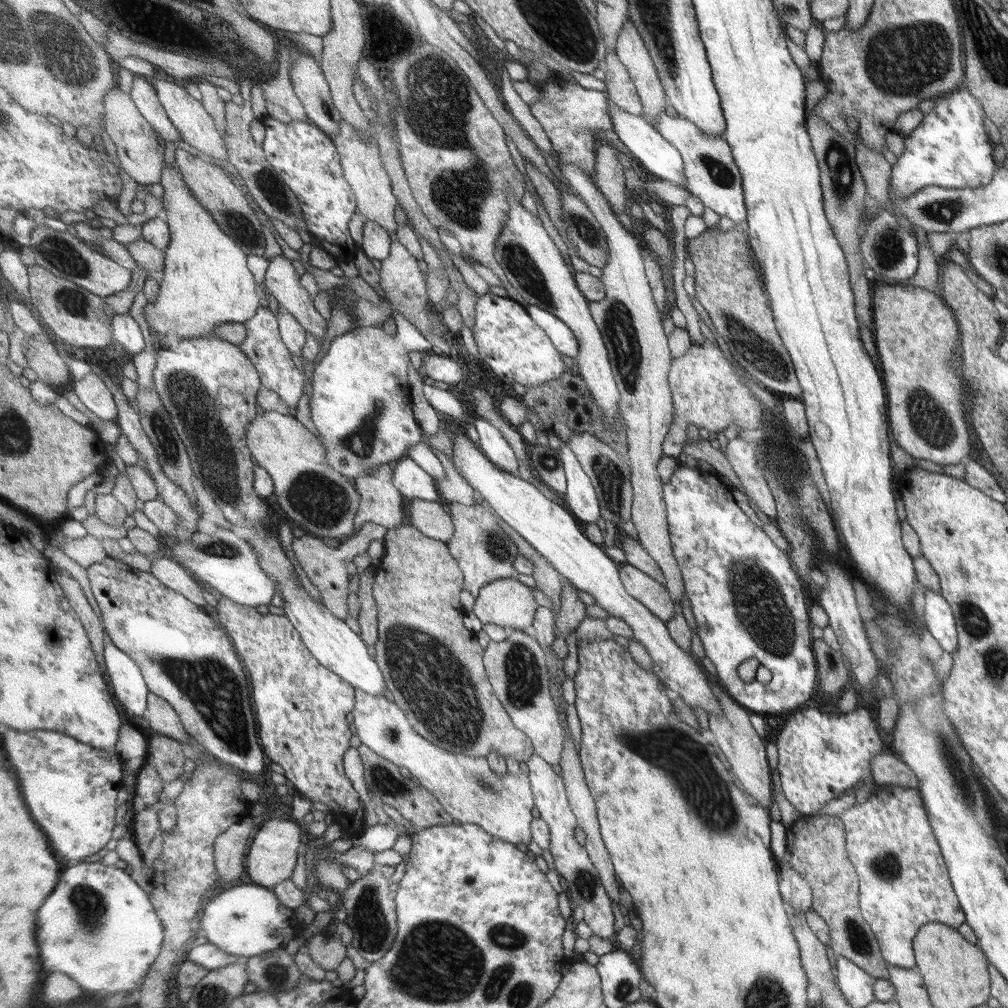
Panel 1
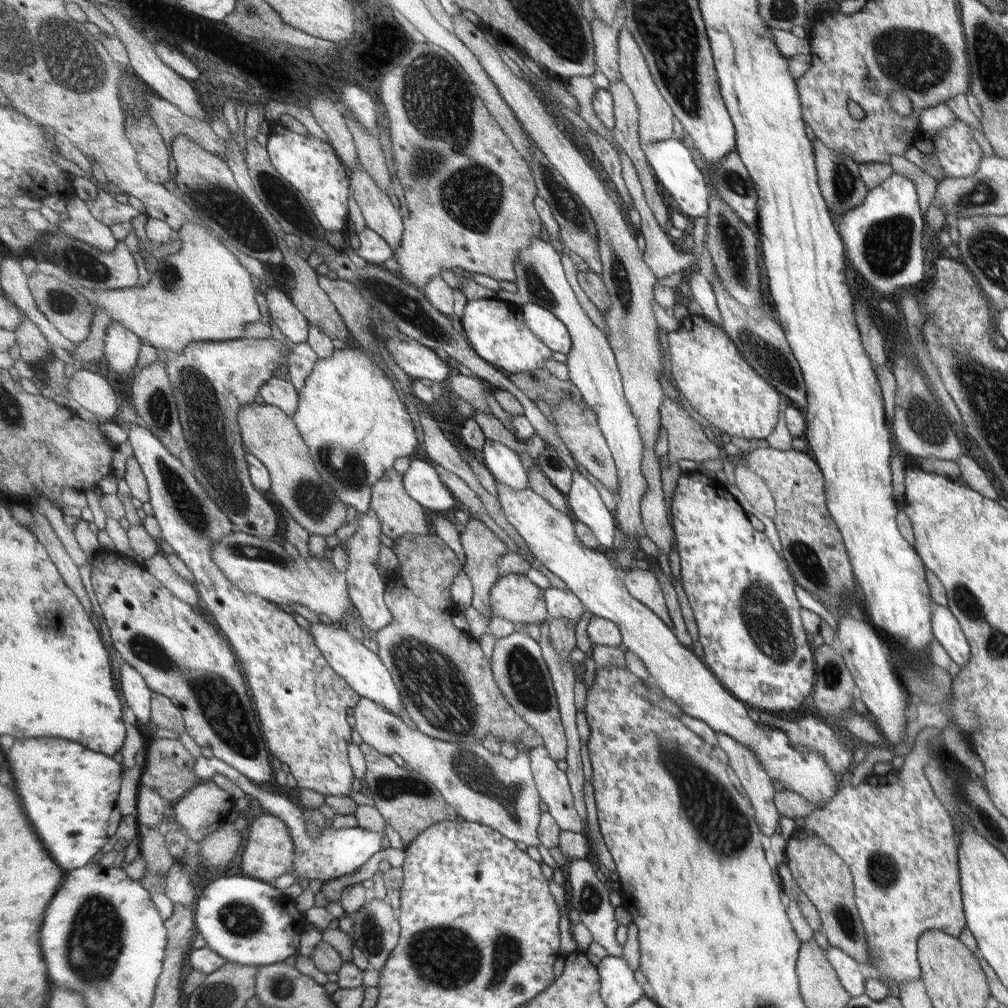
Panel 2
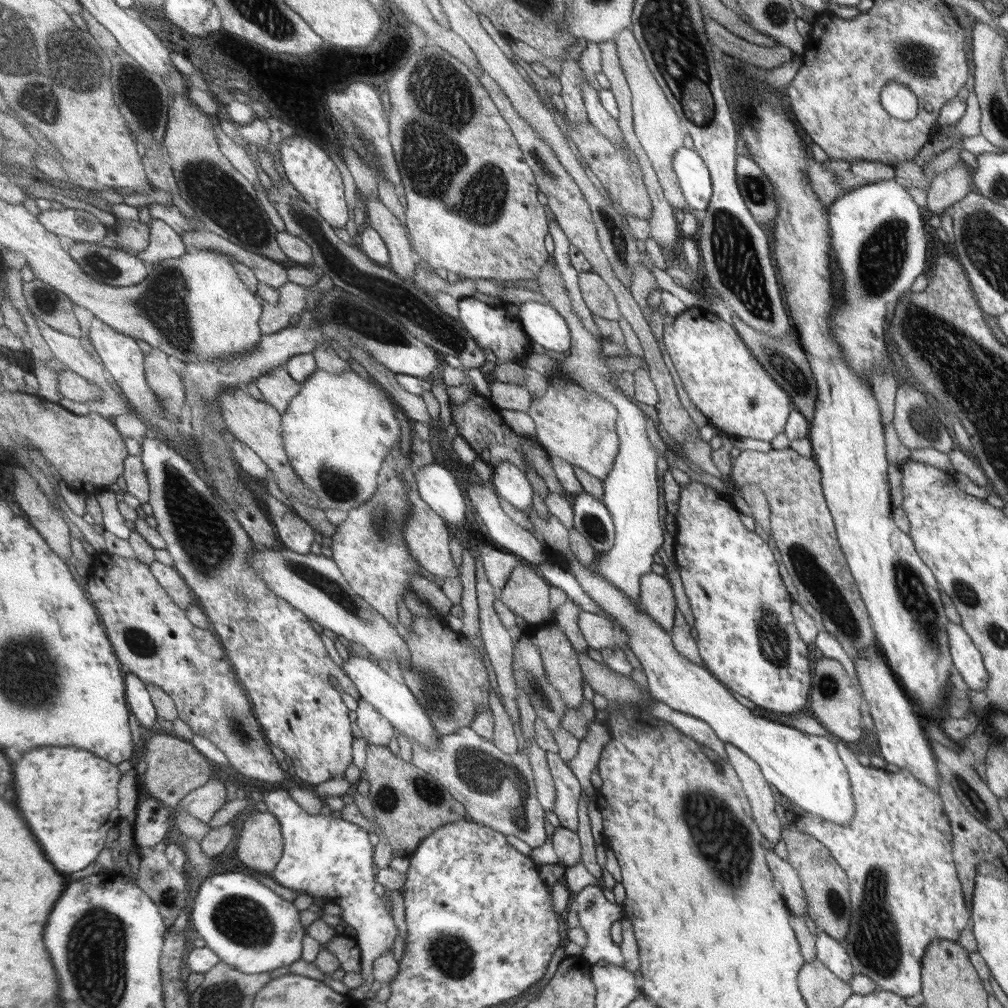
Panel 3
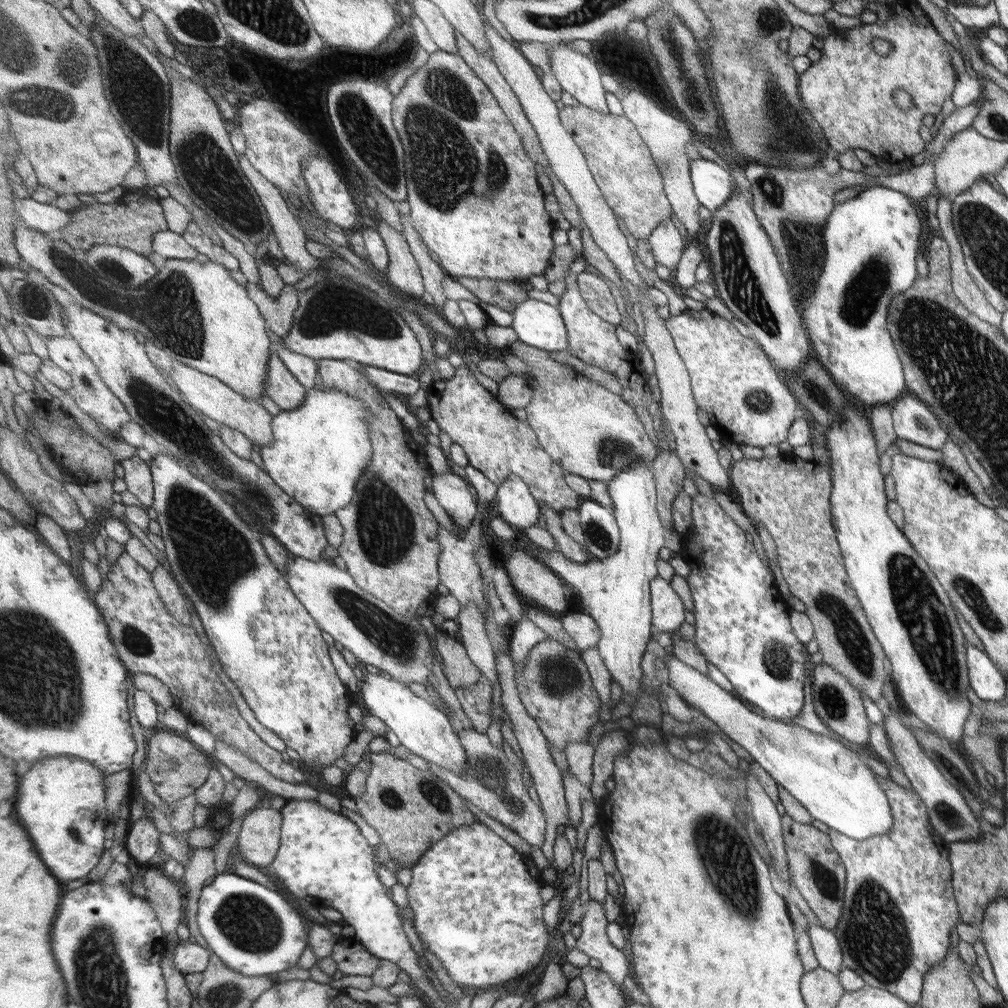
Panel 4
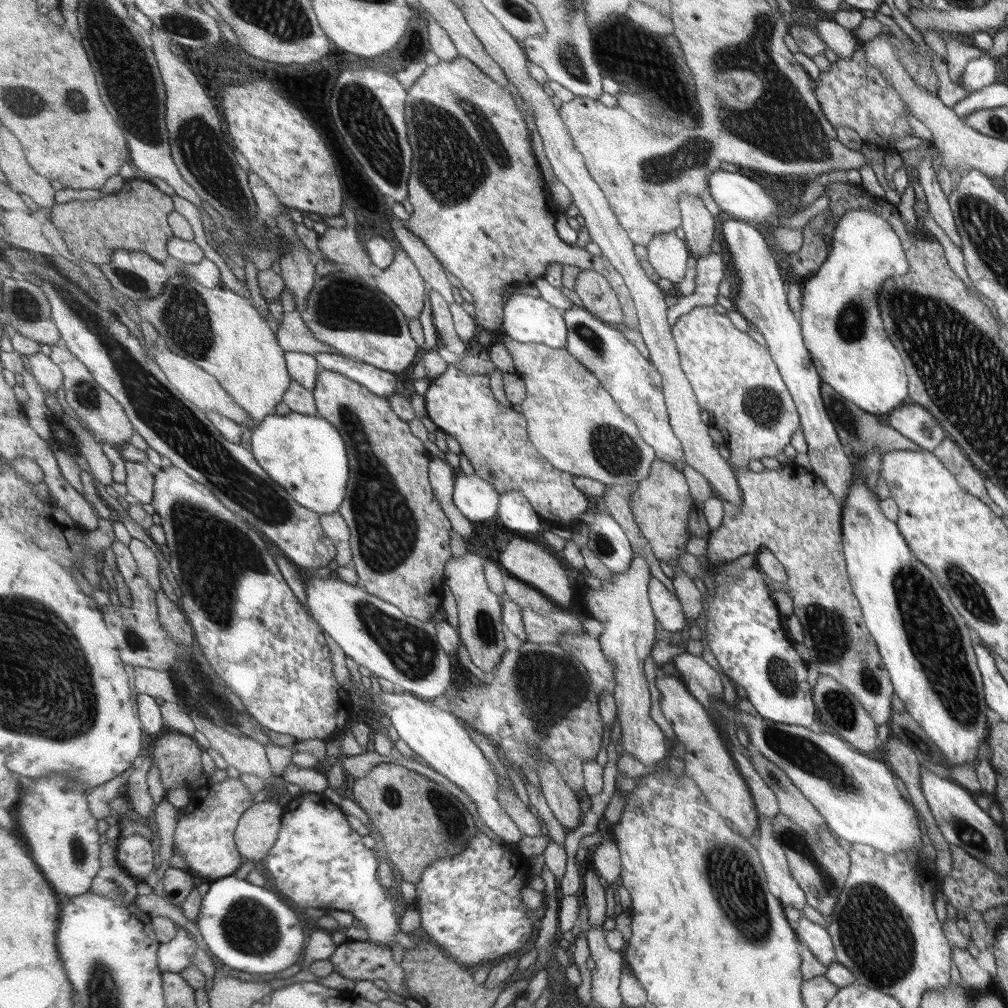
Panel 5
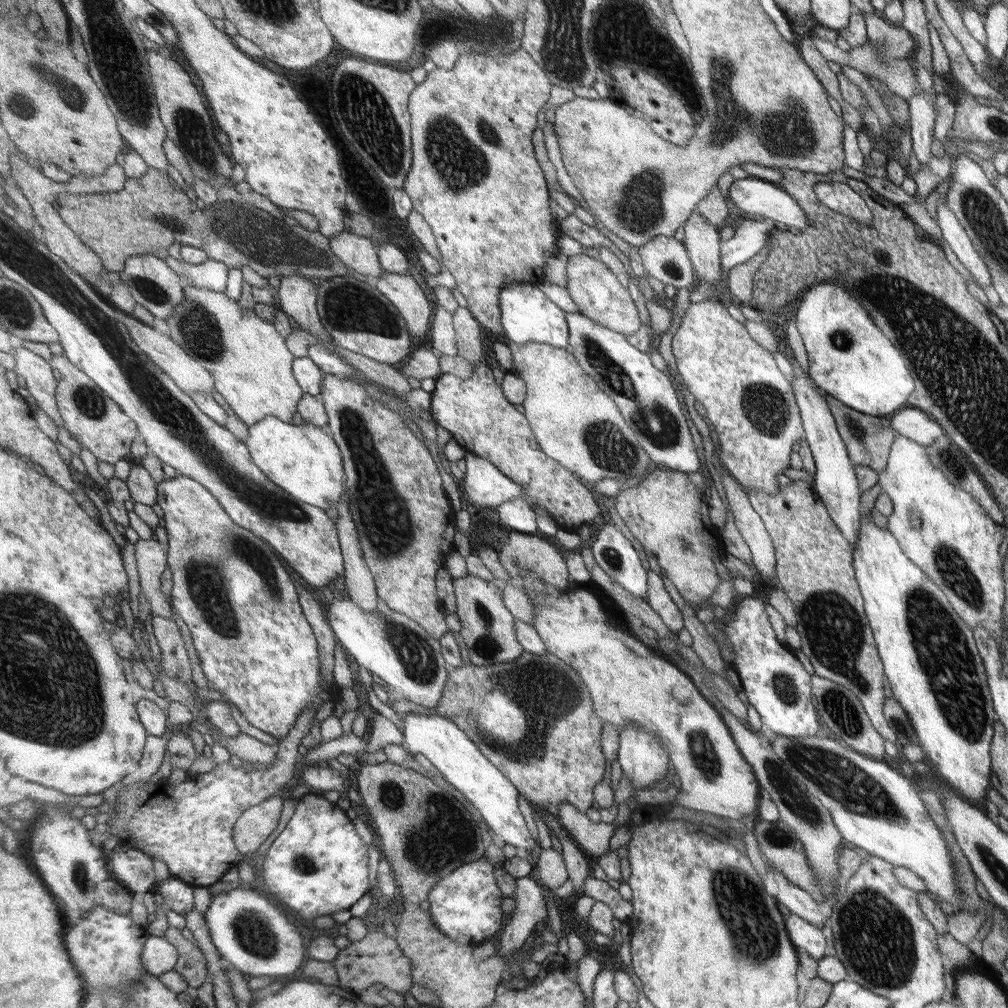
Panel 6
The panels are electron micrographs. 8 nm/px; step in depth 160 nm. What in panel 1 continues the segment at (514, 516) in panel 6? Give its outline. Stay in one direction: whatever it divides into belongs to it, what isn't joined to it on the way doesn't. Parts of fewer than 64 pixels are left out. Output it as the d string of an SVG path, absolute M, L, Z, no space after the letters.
M479 416L475 417L474 427L479 434L482 451L499 468L519 476L519 458L503 431L489 419Z

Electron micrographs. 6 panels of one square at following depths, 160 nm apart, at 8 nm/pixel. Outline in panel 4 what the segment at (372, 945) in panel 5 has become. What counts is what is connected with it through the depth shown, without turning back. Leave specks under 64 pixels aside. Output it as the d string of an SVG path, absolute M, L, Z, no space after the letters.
M353 938L342 939L334 948L332 957L341 973L349 976L372 976L381 958L371 954L363 944Z

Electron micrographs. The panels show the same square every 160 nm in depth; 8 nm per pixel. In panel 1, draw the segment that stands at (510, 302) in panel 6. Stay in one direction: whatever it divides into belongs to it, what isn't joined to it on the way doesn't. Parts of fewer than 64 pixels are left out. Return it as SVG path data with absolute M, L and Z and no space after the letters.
M527 305L526 309L532 319L549 334L559 352L571 357L574 361L579 358L579 339L568 324L565 324L563 320L555 316L555 313L549 312L547 309L533 305Z

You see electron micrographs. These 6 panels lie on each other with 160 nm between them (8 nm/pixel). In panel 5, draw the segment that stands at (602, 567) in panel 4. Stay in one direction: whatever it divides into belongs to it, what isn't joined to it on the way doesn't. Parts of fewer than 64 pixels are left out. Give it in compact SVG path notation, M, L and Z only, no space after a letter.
M637 553L627 572L613 573L611 584L602 584L600 590L588 588L584 591L586 615L604 624L605 630L599 641L608 660L614 662L617 686L615 698L618 706L618 721L621 724L623 750L635 755L647 766L655 765L671 749L669 739L651 718L651 672L649 659L657 635L657 618L651 606L649 583L653 580L650 564Z

